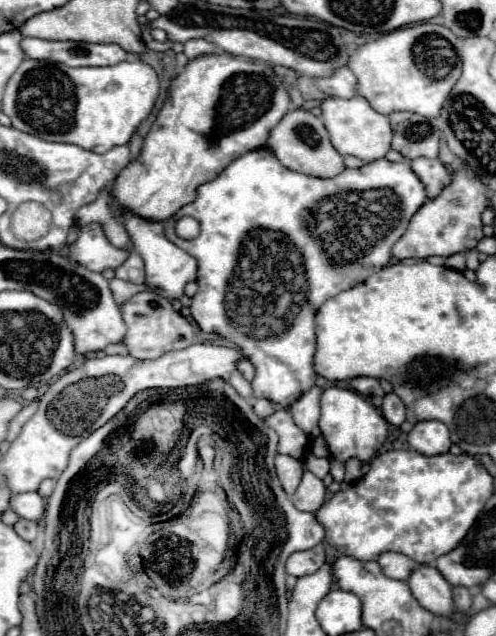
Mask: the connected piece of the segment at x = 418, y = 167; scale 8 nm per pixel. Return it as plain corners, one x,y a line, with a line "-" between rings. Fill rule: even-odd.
414,159
410,161
410,169
418,175
418,179
424,183
428,199
436,199
444,187
452,183
452,175
446,165
440,163
440,159

